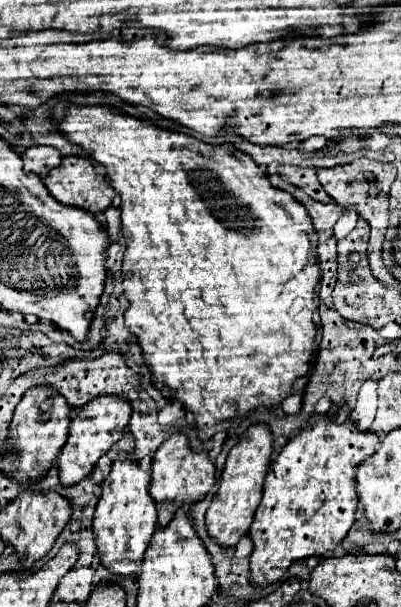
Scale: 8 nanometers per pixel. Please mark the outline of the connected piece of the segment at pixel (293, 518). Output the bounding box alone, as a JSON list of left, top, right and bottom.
[250,416,380,588]

